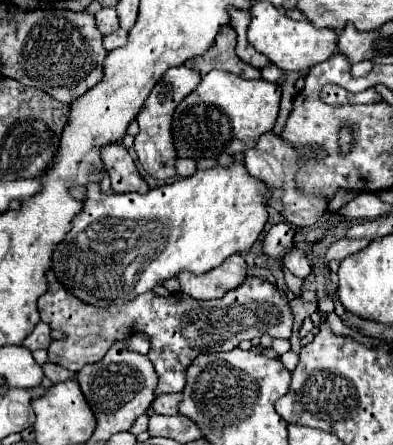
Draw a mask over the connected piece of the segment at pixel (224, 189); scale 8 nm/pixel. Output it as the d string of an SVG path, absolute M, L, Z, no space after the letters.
M234 163L228 169L218 165L214 169L196 171L192 177L150 189L144 195L114 191L104 193L98 181L92 181L88 187L84 211L72 221L72 229L54 249L52 271L66 291L72 295L76 293L80 301L98 307L124 305L130 299L162 285L166 279L176 277L180 271L204 275L230 255L248 251L260 237L268 219L264 205L264 195L268 189L264 183L256 183L256 179L244 171L244 163Z

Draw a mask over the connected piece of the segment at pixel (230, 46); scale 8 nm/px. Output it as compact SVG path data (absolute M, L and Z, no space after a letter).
M224 27L224 31L220 31L210 51L202 57L188 59L186 65L190 69L196 69L200 75L206 75L212 69L224 69L244 79L260 79L260 69L240 61L234 53L234 47L236 47L236 31L232 27Z

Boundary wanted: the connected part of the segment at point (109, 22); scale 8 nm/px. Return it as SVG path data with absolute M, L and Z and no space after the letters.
M104 7L96 13L96 25L102 35L110 35L118 29L118 15L114 7Z

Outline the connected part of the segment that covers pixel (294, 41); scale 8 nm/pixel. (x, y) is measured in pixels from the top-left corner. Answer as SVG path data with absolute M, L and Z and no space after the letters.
M256 1L250 13L252 13L252 23L248 27L248 43L284 71L302 71L310 65L322 63L322 59L328 59L330 55L336 53L334 29L318 29L306 19L294 21L284 11L264 1Z

